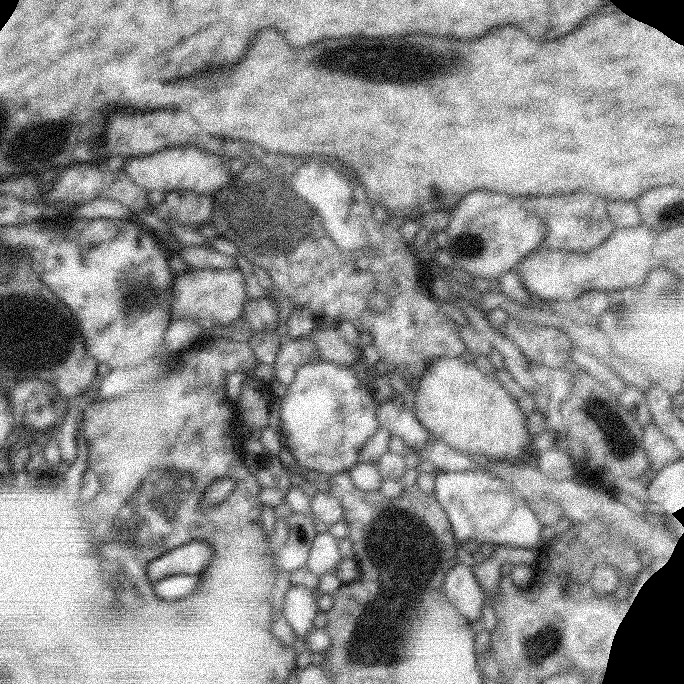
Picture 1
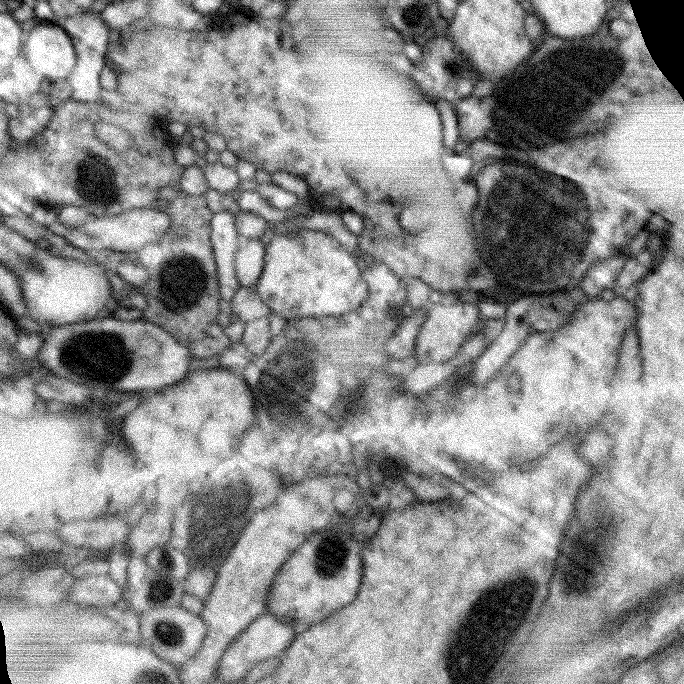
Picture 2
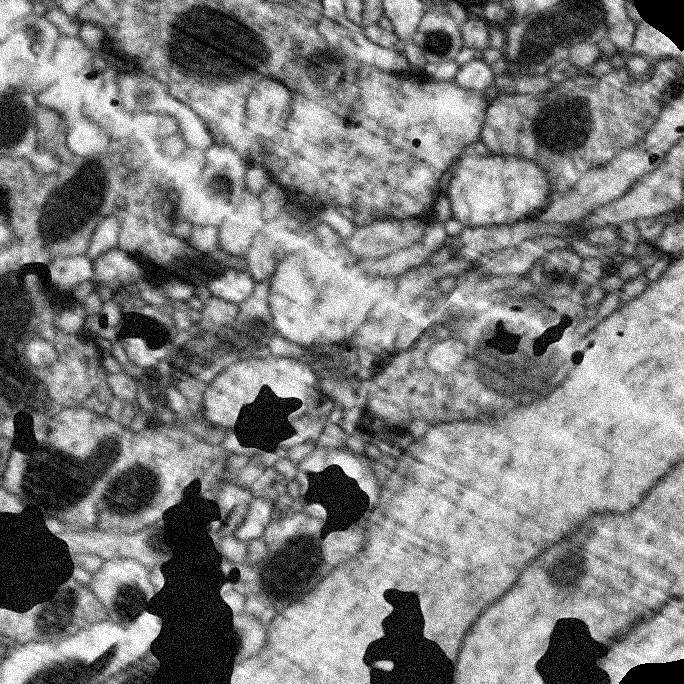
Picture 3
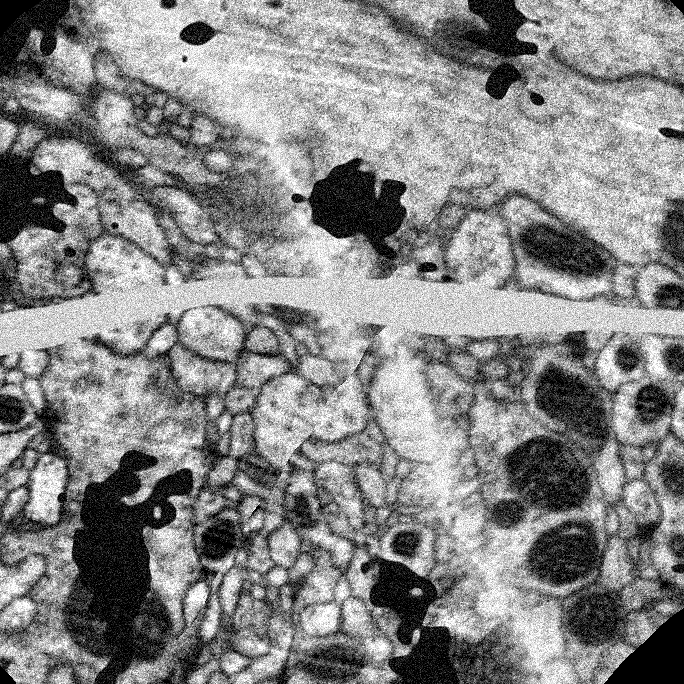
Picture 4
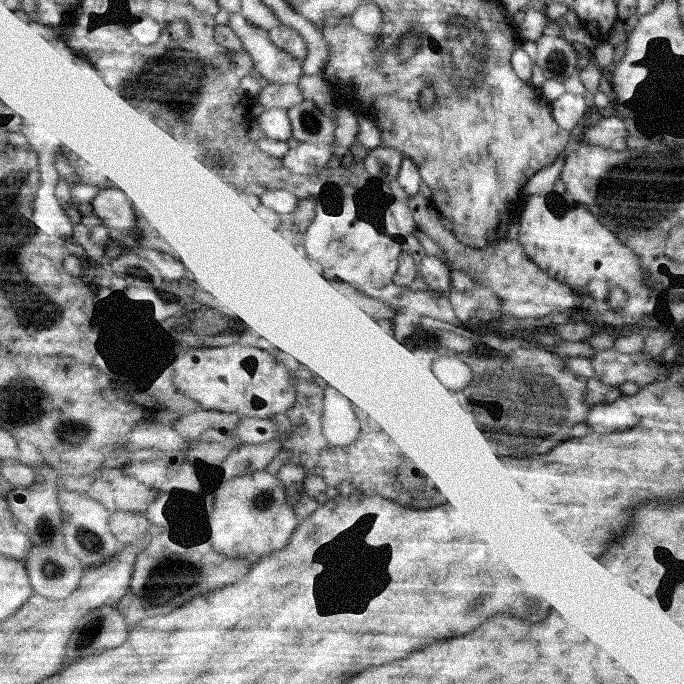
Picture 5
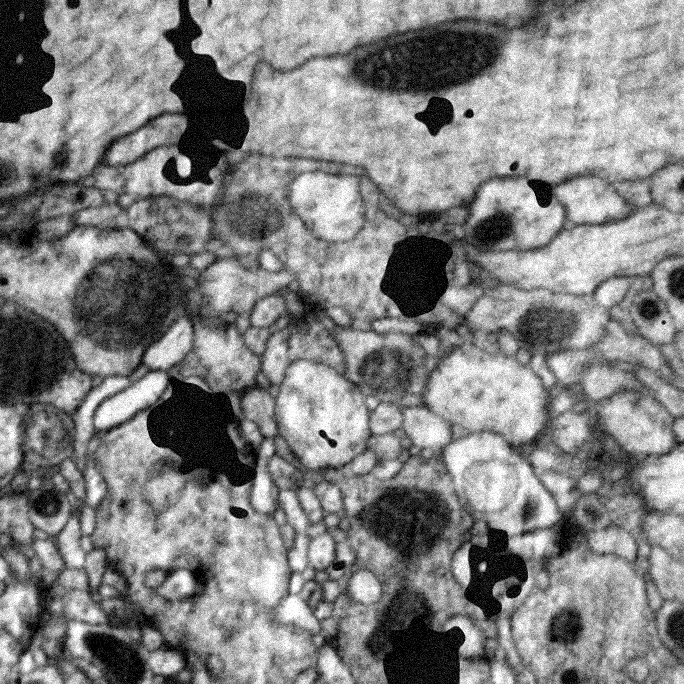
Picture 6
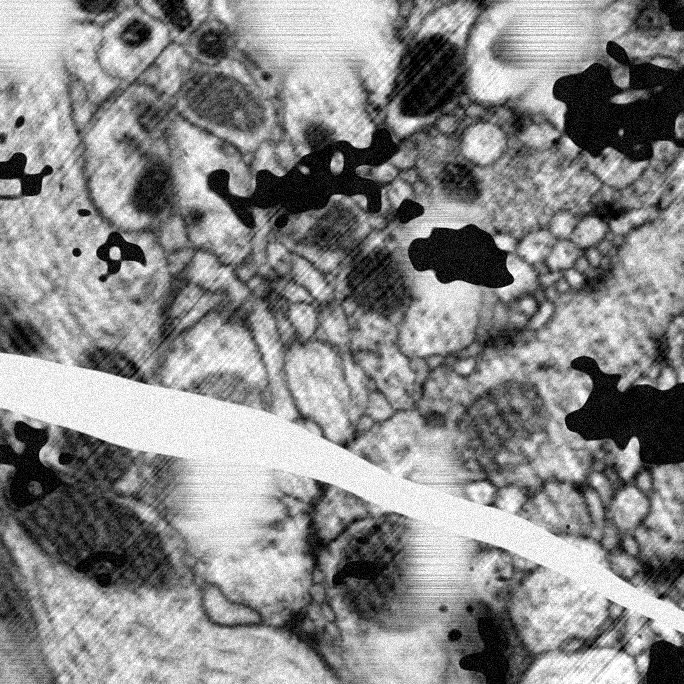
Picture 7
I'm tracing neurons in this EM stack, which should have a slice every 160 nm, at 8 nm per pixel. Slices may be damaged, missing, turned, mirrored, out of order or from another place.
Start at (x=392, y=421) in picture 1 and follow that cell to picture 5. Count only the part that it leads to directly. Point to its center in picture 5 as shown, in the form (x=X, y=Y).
(x=369, y=309)

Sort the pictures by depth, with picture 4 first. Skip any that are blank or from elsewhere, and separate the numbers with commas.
4, 3, 5, 1, 6, 2, 7

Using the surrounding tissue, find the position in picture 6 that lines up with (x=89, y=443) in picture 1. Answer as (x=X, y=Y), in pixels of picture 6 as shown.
(x=88, y=459)

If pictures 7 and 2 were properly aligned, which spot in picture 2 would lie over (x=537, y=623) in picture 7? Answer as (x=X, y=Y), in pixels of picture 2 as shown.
(x=508, y=64)

